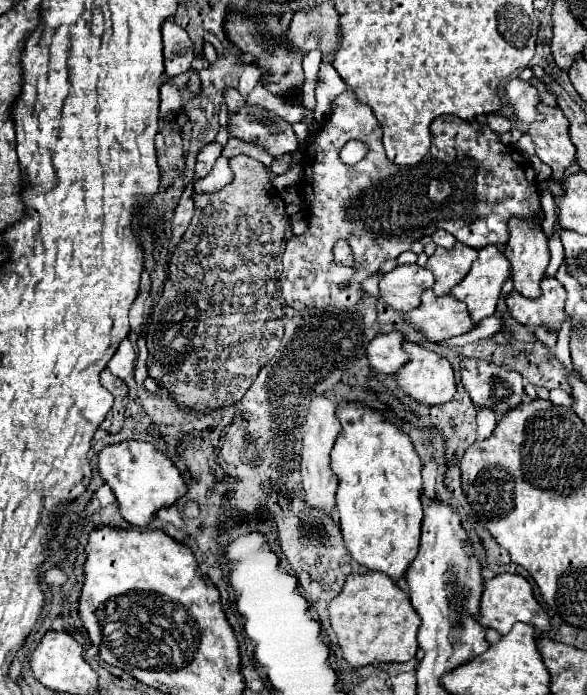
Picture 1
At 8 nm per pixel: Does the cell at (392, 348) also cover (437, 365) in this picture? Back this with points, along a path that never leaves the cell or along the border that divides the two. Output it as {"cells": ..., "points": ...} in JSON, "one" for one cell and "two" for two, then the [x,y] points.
{"cells":"two","points":[[395,376],[411,359],[409,353],[405,352],[403,348],[405,342]]}

